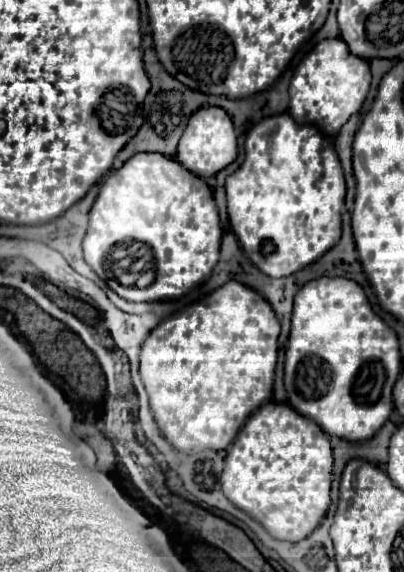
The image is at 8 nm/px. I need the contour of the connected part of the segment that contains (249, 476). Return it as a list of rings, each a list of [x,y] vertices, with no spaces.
[[[267,403],[259,407],[243,425],[231,447],[227,447],[225,469],[223,469],[223,493],[227,499],[243,509],[251,519],[259,521],[271,537],[279,541],[297,543],[311,535],[311,531],[319,525],[325,517],[329,503],[331,503],[331,469],[333,469],[333,455],[327,435],[321,427],[299,415],[287,403]]]

